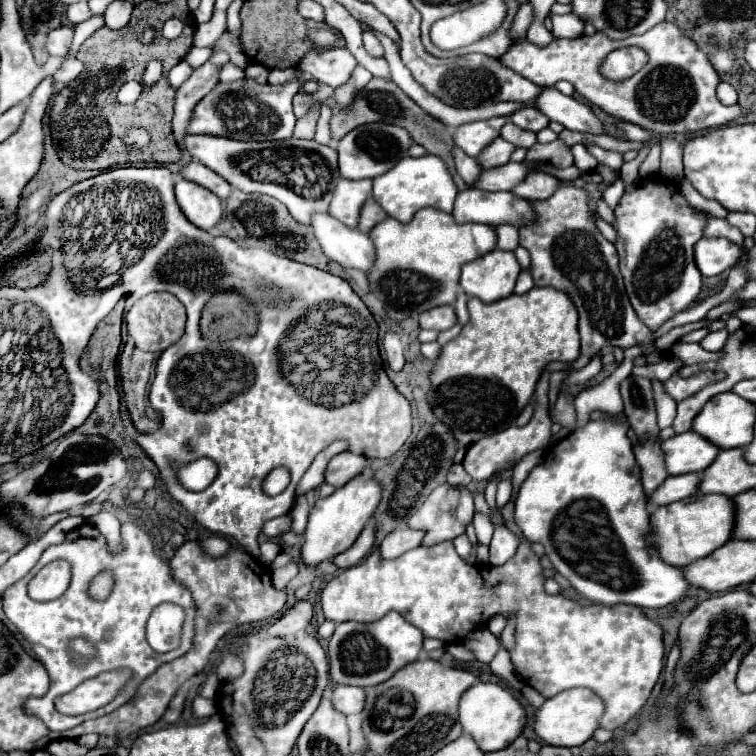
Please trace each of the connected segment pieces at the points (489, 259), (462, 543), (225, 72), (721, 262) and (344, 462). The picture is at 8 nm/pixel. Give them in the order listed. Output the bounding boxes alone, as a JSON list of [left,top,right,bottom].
[[460,251,520,303],[453,534,472,560],[220,63,244,81],[694,237,742,277],[326,451,368,487]]

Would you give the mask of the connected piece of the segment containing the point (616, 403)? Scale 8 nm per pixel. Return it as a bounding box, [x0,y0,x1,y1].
[576,344,656,427]

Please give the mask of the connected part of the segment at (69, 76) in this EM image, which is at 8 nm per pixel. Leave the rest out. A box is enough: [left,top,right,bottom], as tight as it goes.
[54,59,84,91]

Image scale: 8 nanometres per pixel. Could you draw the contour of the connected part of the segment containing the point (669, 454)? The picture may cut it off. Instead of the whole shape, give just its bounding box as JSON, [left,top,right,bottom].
[662,431,720,475]

